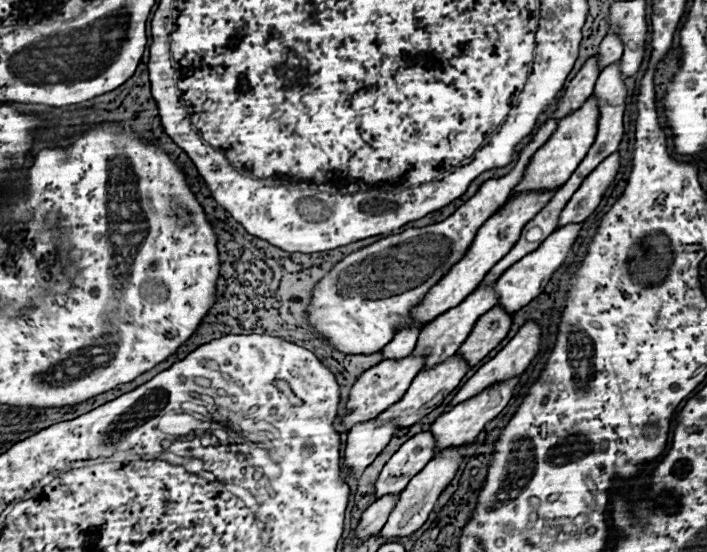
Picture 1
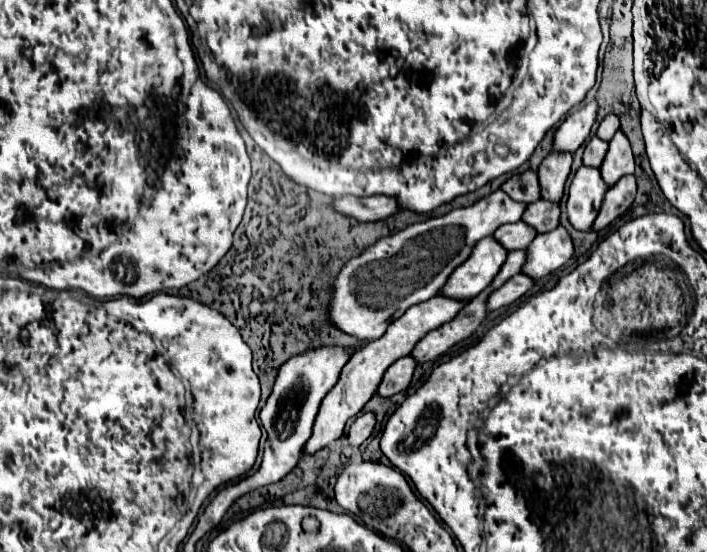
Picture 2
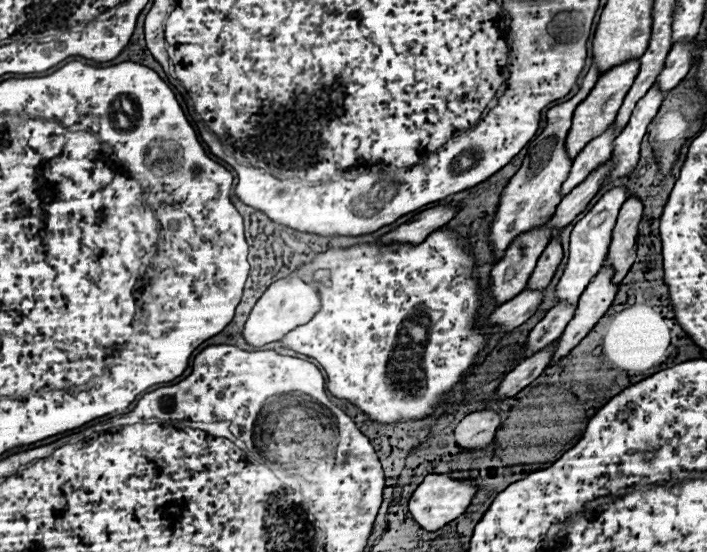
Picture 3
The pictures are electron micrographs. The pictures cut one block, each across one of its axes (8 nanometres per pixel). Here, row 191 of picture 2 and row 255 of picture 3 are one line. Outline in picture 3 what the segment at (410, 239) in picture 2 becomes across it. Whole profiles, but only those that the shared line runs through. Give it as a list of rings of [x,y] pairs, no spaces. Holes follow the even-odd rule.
[[[592,64],[588,74],[584,76],[584,80],[580,84],[578,94],[572,100],[564,102],[562,106],[550,108],[546,112],[546,126],[544,126],[542,134],[528,144],[528,154],[526,154],[520,170],[512,176],[512,180],[504,188],[496,218],[494,218],[492,228],[490,228],[490,240],[494,244],[496,260],[500,260],[500,256],[510,246],[510,240],[516,238],[516,234],[530,230],[530,226],[536,226],[538,222],[546,222],[546,218],[550,218],[554,214],[558,202],[562,200],[560,188],[562,188],[562,182],[568,178],[570,168],[572,168],[572,160],[570,160],[568,150],[566,150],[566,136],[568,136],[570,126],[572,126],[572,114],[574,114],[576,106],[590,94],[598,76],[600,76],[598,68],[596,68],[596,64]]]

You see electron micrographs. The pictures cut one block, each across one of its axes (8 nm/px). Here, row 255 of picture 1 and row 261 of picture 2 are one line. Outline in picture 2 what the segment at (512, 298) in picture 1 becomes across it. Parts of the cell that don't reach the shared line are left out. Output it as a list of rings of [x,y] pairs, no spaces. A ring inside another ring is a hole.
[[[564,226],[552,232],[538,234],[528,246],[528,260],[524,264],[524,274],[532,278],[542,278],[564,266],[574,256],[574,244],[570,232]]]

